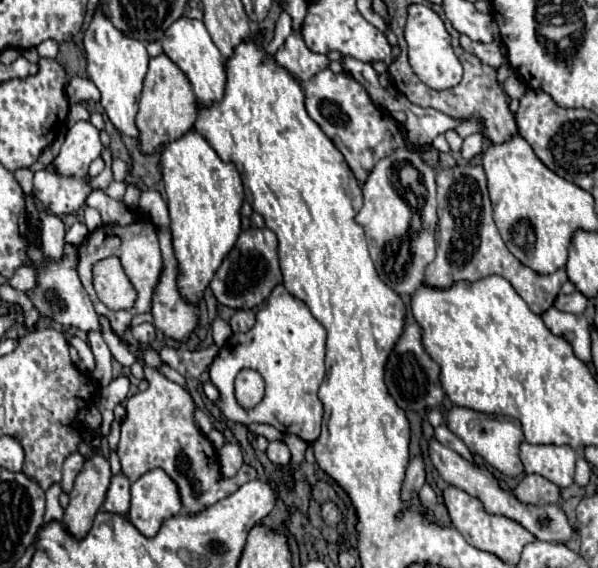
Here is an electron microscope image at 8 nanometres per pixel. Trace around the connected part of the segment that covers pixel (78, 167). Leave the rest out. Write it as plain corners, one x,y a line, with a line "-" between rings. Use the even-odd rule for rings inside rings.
77,121
65,135
59,157
55,159
57,171
63,177
85,177
91,161
101,157
99,131
89,121

